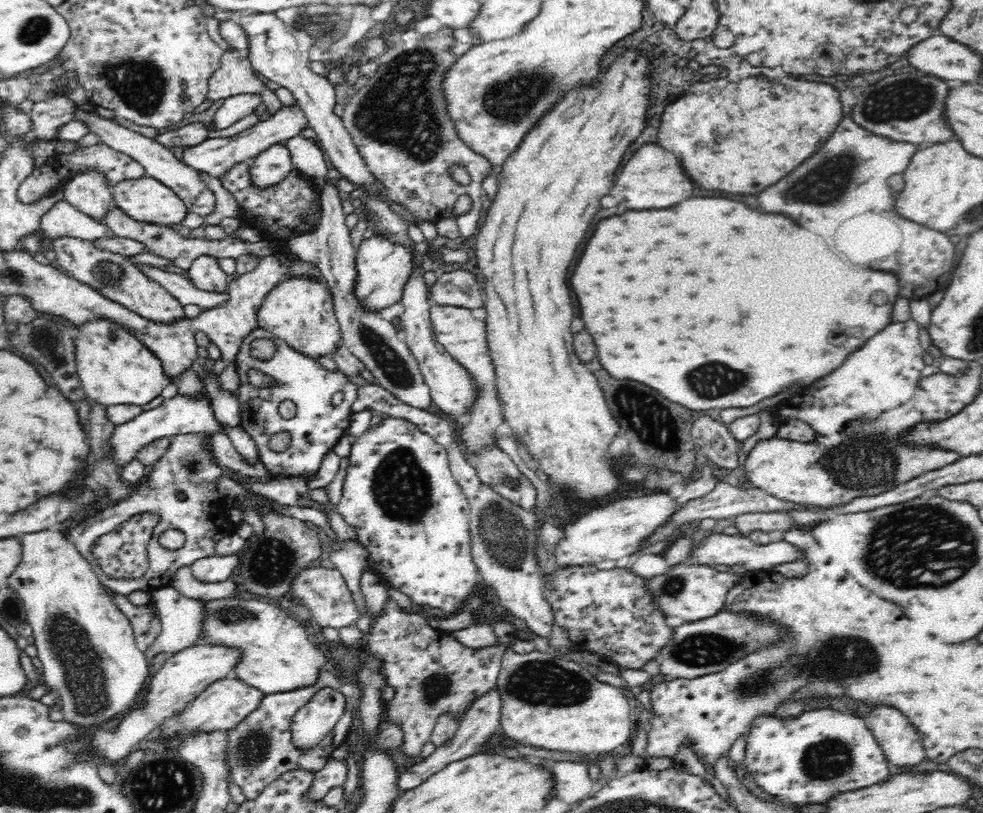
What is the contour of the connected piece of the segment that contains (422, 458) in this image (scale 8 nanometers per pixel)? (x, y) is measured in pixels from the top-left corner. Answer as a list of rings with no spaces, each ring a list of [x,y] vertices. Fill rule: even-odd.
[[[384,418],[353,442],[349,466],[336,511],[356,527],[358,542],[368,551],[367,567],[382,580],[408,596],[418,606],[440,608],[447,615],[460,611],[480,577],[471,555],[470,503],[450,470],[447,450],[432,436],[403,418]]]

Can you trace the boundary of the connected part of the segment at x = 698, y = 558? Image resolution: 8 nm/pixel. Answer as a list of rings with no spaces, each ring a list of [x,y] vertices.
[[[722,533],[712,534],[704,538],[700,544],[694,546],[692,553],[694,553],[694,556],[684,564],[744,566],[747,573],[773,570],[774,566],[780,566],[780,564],[786,564],[786,562],[796,562],[804,557],[804,553],[798,545],[786,541],[784,538],[775,538],[768,544],[759,545],[742,534],[726,535]]]

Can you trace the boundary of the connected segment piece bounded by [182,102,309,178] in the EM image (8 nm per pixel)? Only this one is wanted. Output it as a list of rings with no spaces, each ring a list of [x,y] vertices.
[[[297,102],[291,105],[281,105],[272,114],[268,115],[268,120],[260,121],[255,125],[230,137],[209,138],[197,144],[188,147],[182,154],[182,162],[186,163],[194,170],[204,170],[214,177],[221,177],[221,174],[230,168],[235,162],[252,160],[258,156],[266,147],[285,142],[298,136],[302,130],[309,127],[306,111],[298,105]]]

